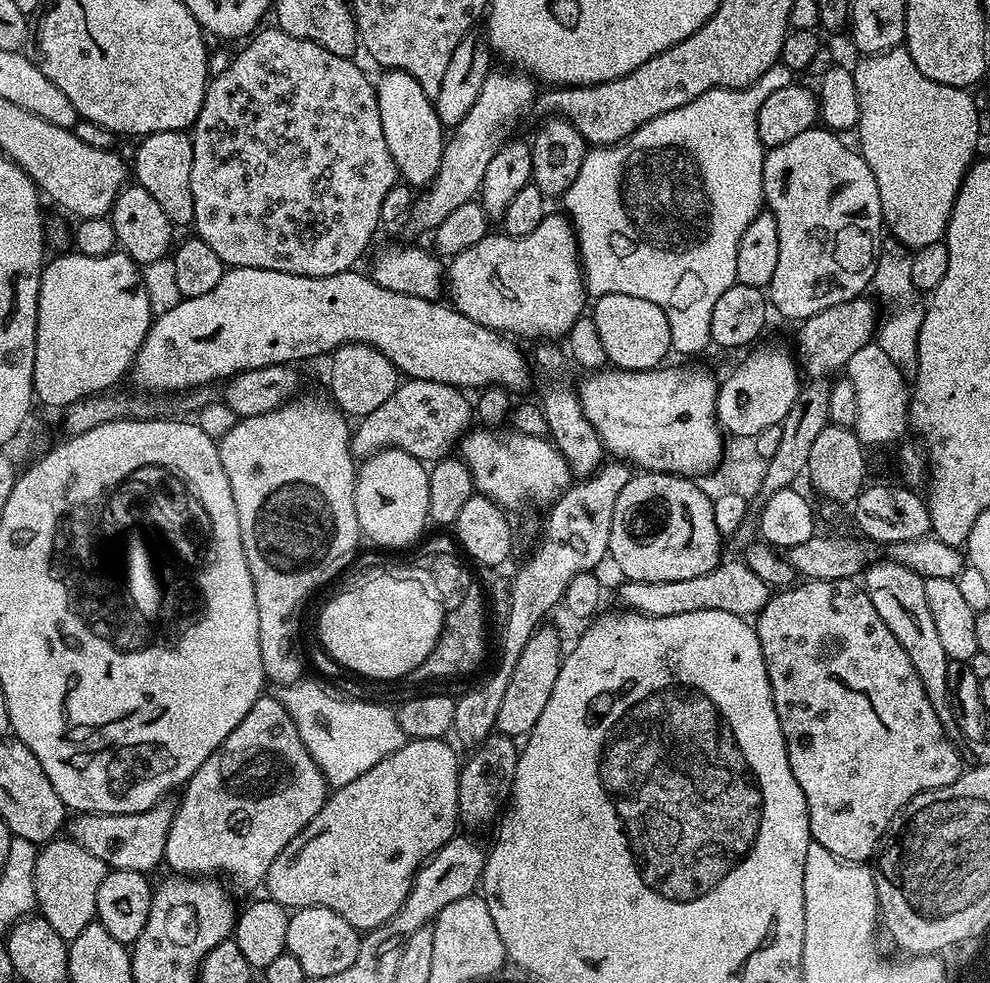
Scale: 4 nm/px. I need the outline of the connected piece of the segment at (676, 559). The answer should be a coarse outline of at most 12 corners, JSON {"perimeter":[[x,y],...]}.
{"perimeter":[[671,472],[629,475],[608,556],[625,581],[721,564],[713,497]]}

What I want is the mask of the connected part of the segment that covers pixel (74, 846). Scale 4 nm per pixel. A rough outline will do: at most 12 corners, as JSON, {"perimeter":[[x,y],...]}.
{"perimeter":[[67,838],[34,862],[36,908],[71,942],[96,920],[102,858]]}

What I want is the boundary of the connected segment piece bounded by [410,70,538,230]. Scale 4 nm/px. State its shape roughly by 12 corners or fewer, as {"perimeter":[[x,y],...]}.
{"perimeter":[[520,70],[489,71],[415,197],[434,230],[479,197],[500,131],[538,95]]}

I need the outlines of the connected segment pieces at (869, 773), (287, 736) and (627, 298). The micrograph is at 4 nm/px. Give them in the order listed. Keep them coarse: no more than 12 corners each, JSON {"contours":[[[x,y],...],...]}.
{"contours":[[[859,583],[755,617],[809,837],[871,861],[962,765]],[[262,694],[183,785],[163,863],[263,885],[330,785]],[[631,294],[595,297],[608,364],[641,372],[672,352],[670,322]]]}

